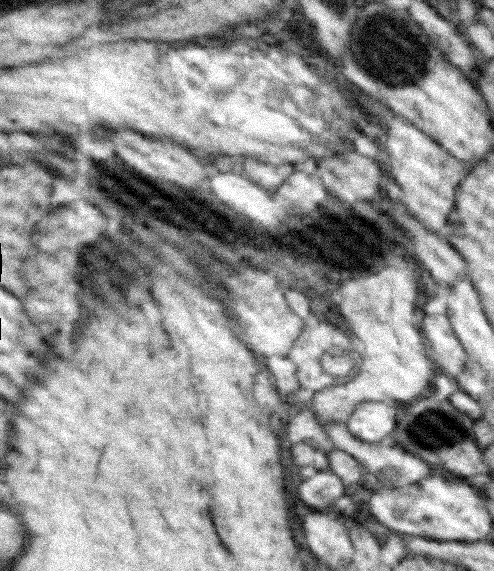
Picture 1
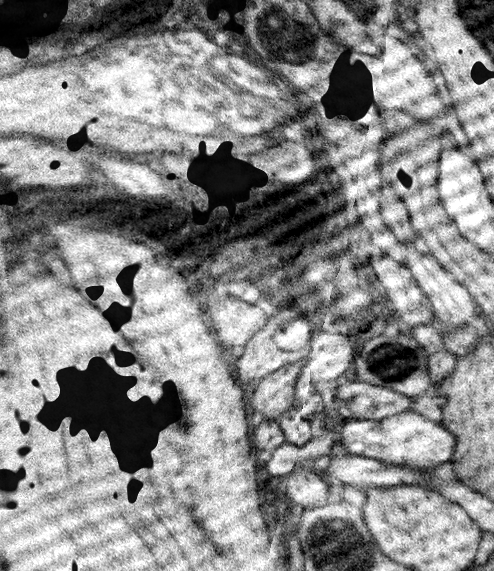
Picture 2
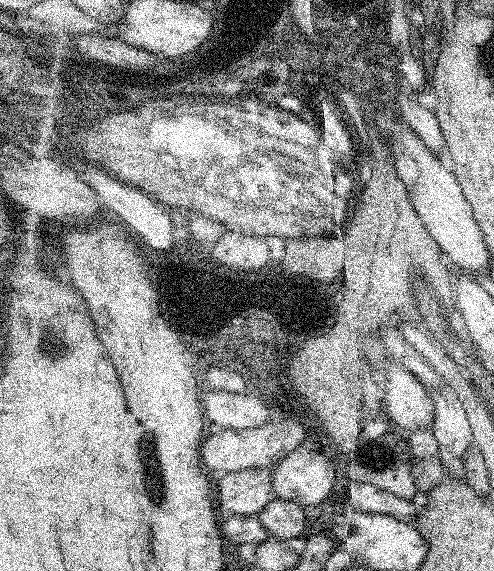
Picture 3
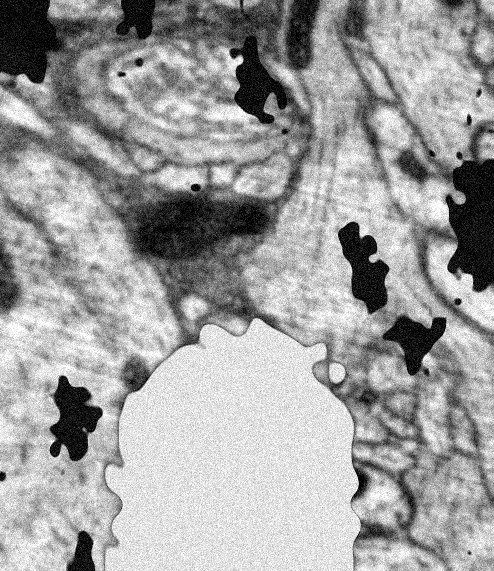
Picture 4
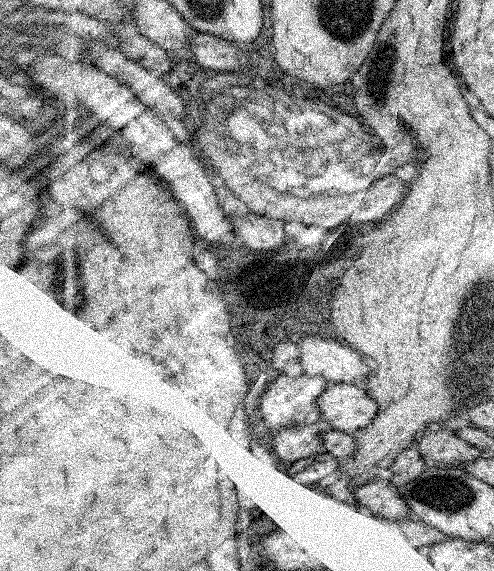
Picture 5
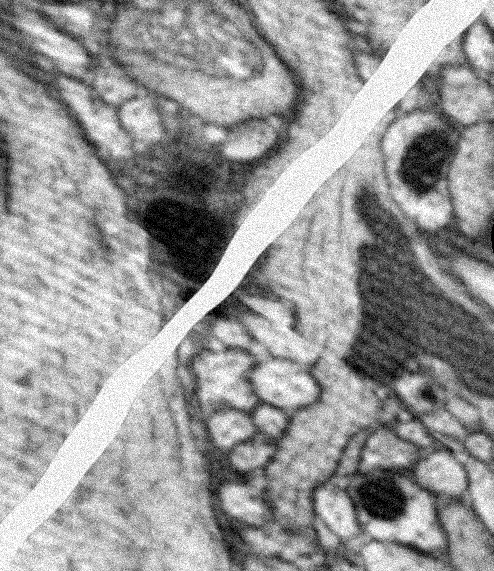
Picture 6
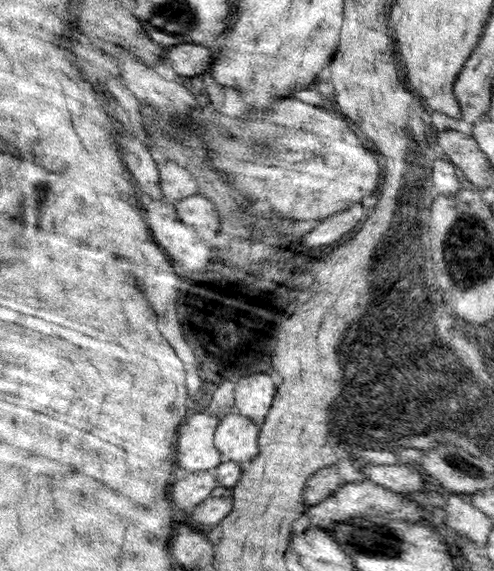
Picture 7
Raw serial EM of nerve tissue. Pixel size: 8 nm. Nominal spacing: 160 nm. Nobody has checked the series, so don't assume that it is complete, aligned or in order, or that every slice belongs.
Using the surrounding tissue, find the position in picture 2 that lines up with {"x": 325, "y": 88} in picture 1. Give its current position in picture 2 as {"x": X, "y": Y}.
{"x": 225, "y": 69}

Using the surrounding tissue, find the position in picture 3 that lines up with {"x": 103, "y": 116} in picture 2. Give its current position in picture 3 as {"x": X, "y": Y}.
{"x": 148, "y": 167}

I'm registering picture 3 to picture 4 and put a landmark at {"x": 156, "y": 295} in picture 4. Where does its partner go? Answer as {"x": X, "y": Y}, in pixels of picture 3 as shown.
{"x": 182, "y": 373}

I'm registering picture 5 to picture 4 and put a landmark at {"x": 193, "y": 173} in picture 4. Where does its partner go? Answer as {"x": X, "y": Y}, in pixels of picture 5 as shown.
{"x": 273, "y": 229}

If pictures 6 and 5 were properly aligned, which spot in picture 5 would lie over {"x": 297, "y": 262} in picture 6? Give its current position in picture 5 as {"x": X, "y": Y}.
{"x": 373, "y": 311}

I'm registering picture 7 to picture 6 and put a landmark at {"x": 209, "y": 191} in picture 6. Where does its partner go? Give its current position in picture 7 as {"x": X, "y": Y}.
{"x": 267, "y": 275}

